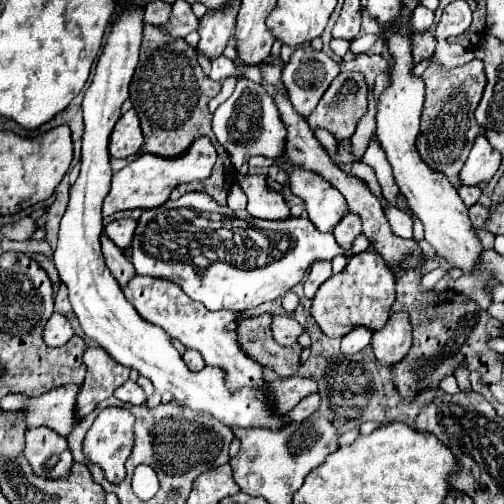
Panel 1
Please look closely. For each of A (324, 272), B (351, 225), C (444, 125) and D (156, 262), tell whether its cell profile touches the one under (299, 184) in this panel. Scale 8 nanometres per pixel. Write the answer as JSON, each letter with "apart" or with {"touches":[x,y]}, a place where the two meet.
{"A":"apart","B":{"touches":[339,220]},"C":"apart","D":{"touches":[317,228]}}

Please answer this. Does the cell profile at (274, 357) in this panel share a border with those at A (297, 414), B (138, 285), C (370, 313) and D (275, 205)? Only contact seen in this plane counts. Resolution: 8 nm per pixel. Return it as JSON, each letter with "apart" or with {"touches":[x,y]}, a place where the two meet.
{"A":"apart","B":{"touches":[246,351]},"C":"apart","D":"apart"}

